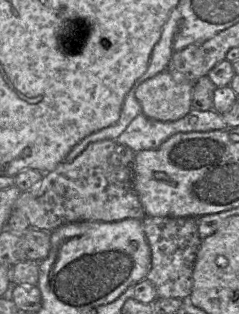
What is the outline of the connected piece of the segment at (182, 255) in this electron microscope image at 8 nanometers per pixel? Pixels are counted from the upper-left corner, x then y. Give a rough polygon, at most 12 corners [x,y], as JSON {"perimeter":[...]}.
{"perimeter":[[146,216],[146,279],[160,298],[189,298],[199,218]]}

